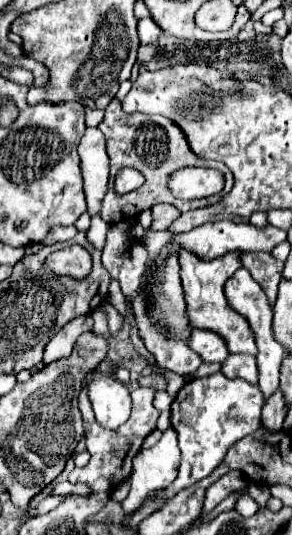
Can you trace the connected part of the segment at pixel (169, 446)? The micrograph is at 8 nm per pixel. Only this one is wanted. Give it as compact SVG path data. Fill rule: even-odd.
M173 427L163 431L163 437L151 449L141 449L133 459L131 489L125 501L121 503L123 511L129 515L135 511L147 497L149 491L161 489L173 483L179 471L179 447L177 433Z

